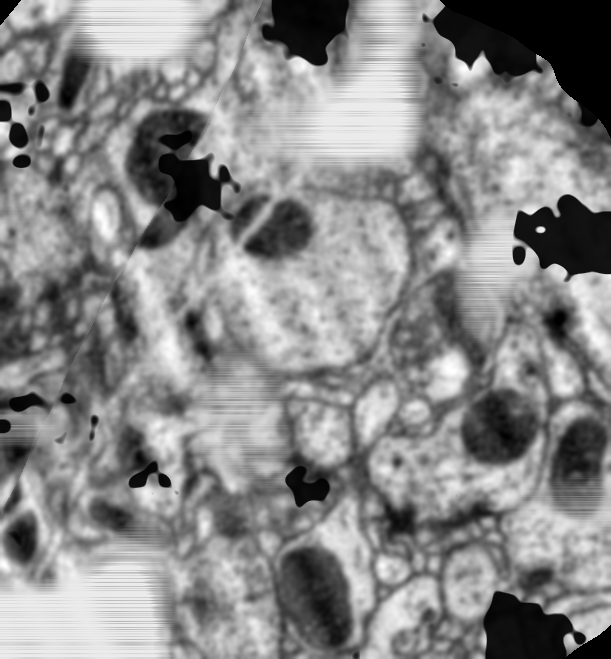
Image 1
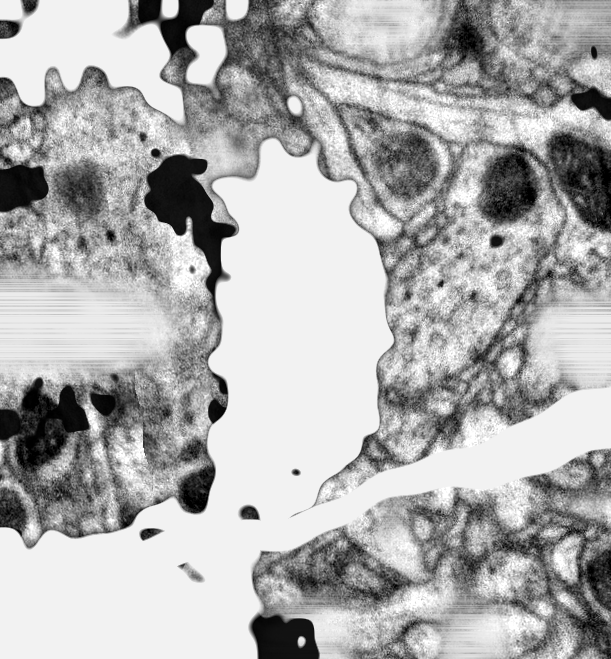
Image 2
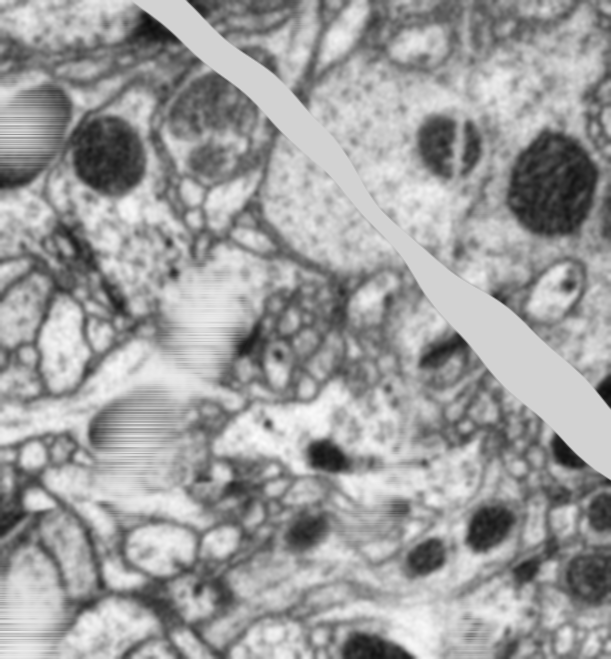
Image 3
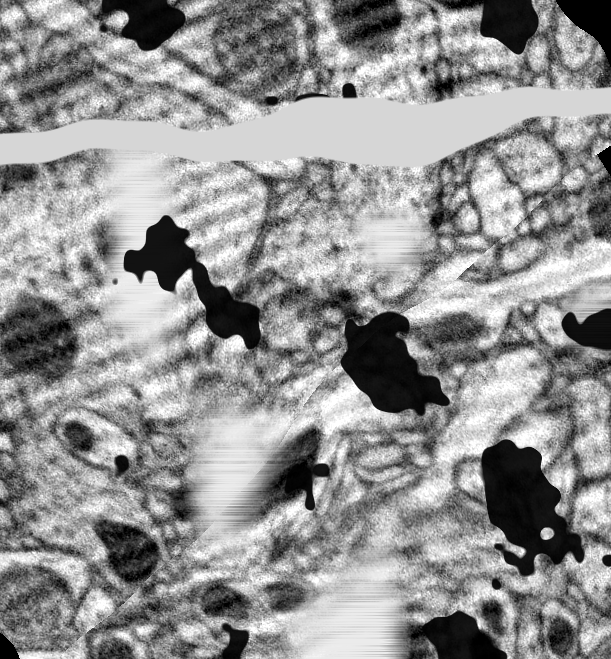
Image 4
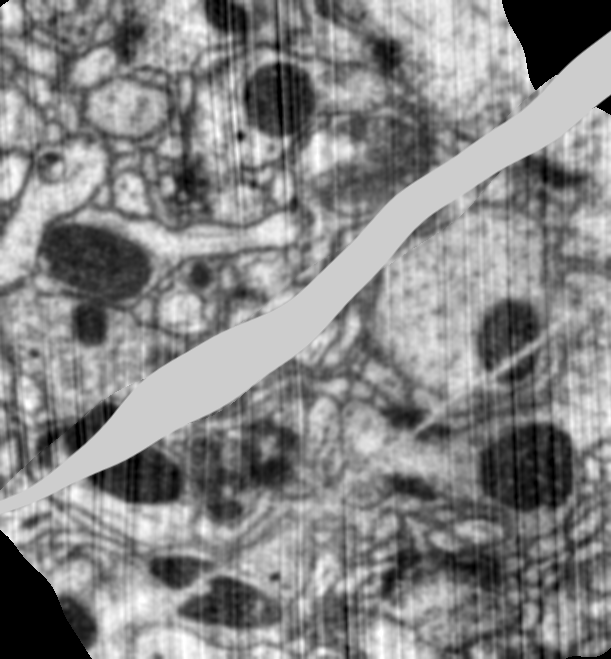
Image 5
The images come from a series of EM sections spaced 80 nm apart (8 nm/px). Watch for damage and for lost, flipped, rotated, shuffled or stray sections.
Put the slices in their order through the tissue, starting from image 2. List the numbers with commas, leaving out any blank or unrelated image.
2, 4, 3, 1, 5

